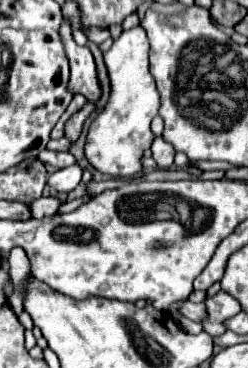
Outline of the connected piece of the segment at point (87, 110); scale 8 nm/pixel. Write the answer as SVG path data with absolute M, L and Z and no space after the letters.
M88 102L78 114L74 114L74 116L66 122L66 138L70 138L72 142L76 142L78 136L82 134L82 126L84 126L86 118L88 118L92 112L94 112L94 104Z

